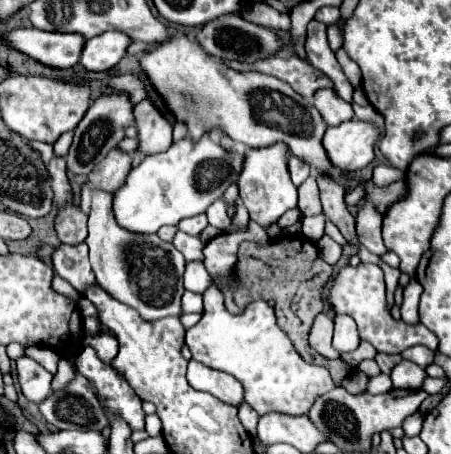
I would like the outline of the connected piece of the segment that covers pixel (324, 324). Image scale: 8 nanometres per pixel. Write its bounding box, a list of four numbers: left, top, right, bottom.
[310,312,338,358]

